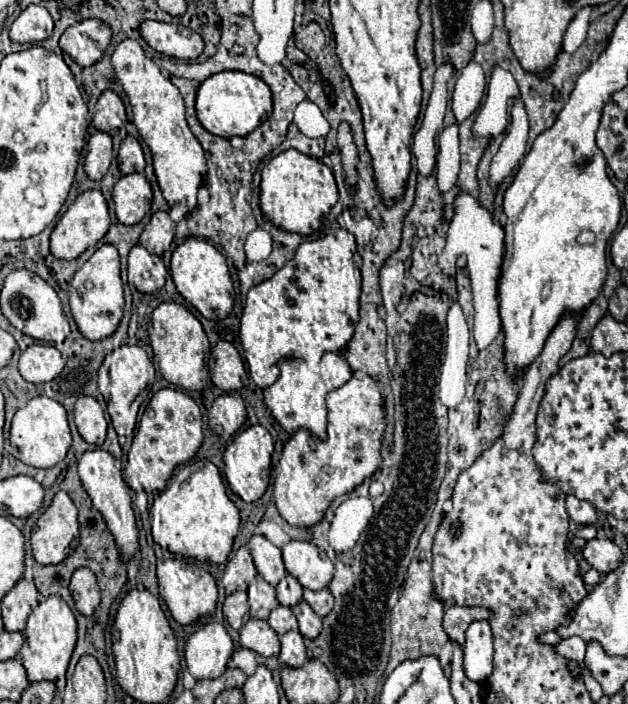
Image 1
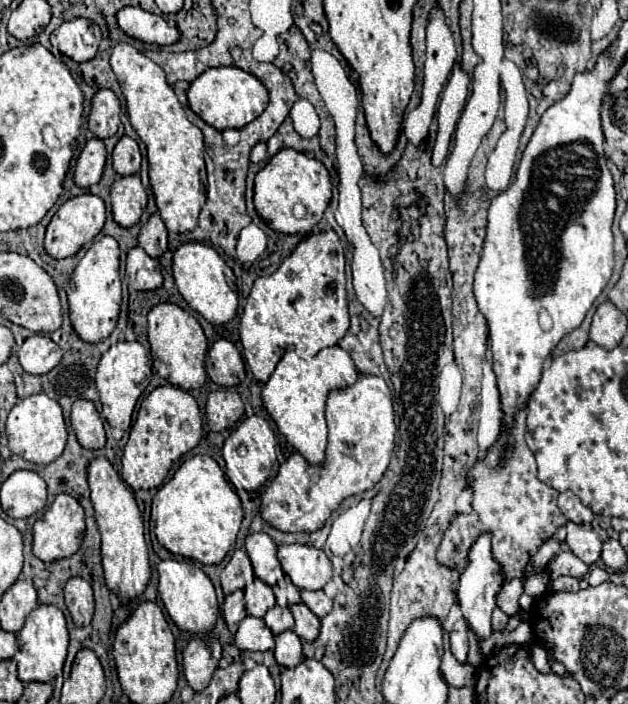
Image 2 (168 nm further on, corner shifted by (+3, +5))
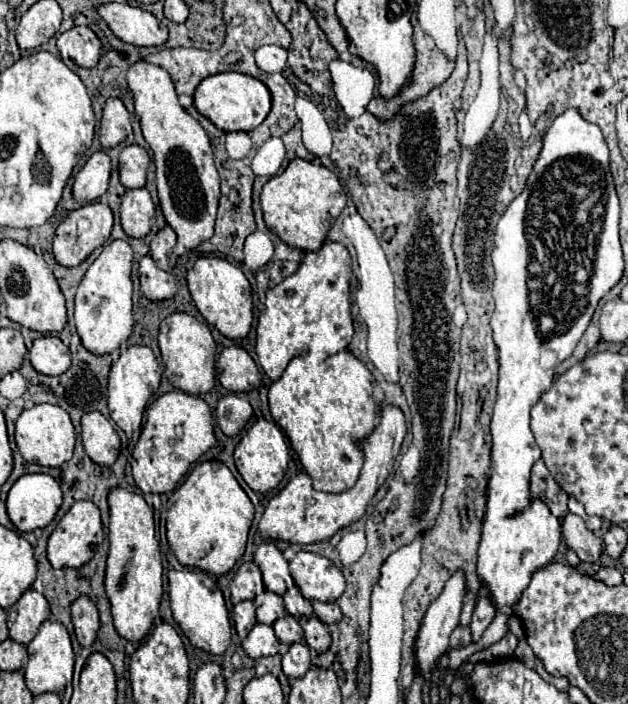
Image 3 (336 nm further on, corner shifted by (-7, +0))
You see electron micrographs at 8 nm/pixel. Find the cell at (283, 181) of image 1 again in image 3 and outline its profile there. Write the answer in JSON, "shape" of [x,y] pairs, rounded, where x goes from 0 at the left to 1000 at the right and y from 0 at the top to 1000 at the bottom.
{"shape":[[[467,224],[444,250],[435,250],[419,264],[416,273],[416,295],[425,324],[438,330],[454,347],[482,358],[508,355],[514,349],[521,330],[546,301],[549,290],[553,276],[540,253],[518,236],[505,236],[482,224]]]}

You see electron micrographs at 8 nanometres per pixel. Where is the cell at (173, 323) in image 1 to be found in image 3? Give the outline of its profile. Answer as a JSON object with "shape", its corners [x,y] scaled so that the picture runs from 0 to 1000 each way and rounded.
{"shape":[[[279,443],[256,457],[253,469],[256,511],[263,517],[266,540],[282,551],[307,563],[330,560],[342,548],[344,487],[326,457],[295,443]]]}

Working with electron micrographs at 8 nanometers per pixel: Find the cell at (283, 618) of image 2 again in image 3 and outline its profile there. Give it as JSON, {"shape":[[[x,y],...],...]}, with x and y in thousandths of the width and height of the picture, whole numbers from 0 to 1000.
{"shape":[[[463,872],[447,875],[438,886],[438,901],[451,915],[470,915],[470,912],[482,912],[482,892],[476,886],[476,881]]]}

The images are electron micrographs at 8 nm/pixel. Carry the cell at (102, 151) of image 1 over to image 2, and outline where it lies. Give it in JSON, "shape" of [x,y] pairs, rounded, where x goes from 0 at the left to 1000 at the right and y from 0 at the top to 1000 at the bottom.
{"shape":[[[145,195],[123,226],[119,251],[116,251],[119,263],[142,268],[145,263],[158,260],[164,249],[164,237],[167,237],[167,206],[161,197]]]}

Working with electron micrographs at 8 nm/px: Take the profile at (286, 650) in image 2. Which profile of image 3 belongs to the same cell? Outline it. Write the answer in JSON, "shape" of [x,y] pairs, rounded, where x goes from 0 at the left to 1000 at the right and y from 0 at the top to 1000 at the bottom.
{"shape":[[[470,912],[451,929],[451,955],[460,963],[482,963],[495,946],[495,923],[486,912]]]}

